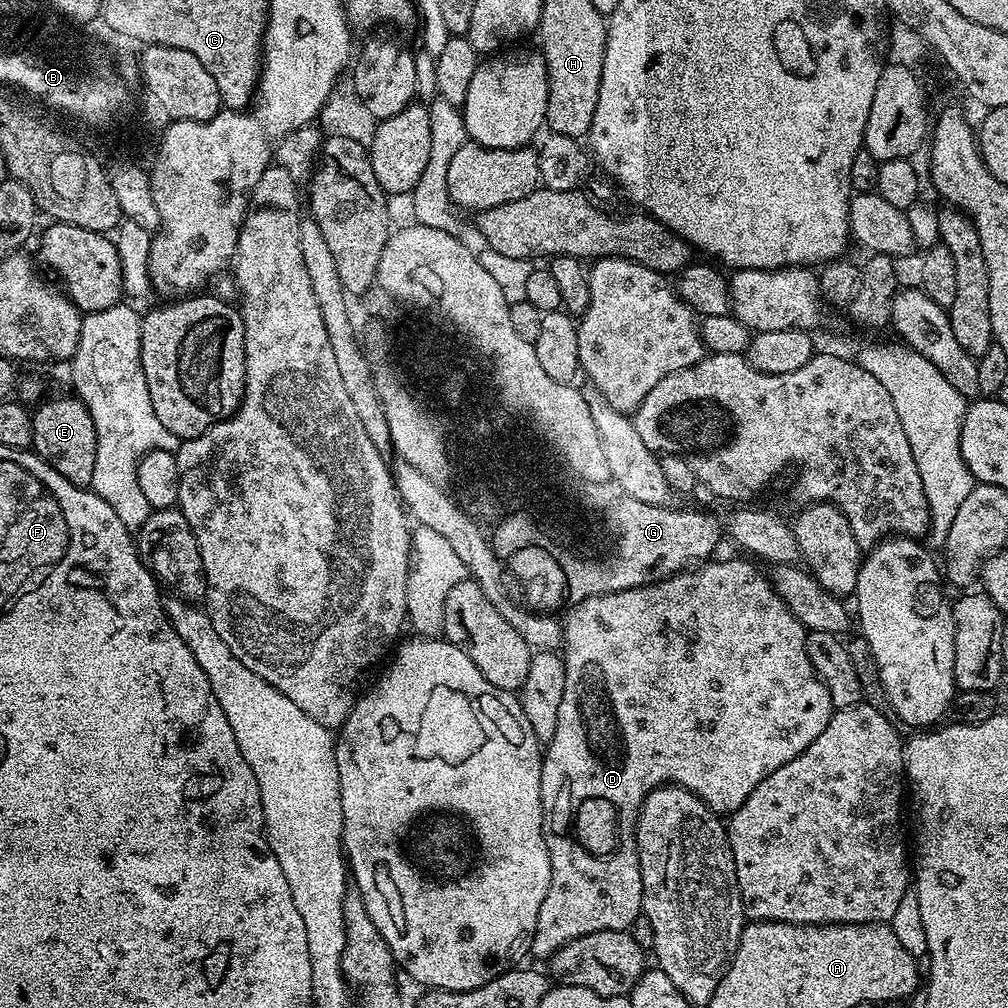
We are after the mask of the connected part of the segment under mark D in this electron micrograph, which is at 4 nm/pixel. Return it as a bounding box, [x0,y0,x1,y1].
[531,559,834,962]

